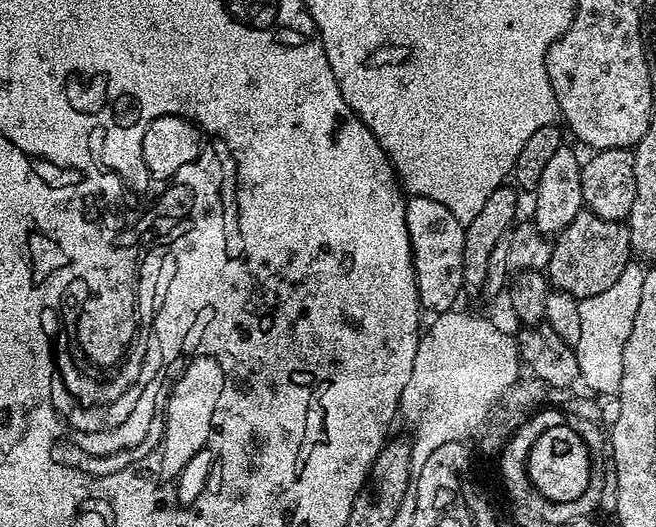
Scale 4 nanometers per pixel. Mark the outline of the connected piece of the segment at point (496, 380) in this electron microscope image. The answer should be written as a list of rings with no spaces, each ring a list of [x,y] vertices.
[[[460,311],[441,312],[429,328],[427,325],[423,329],[414,354],[414,370],[410,370],[410,382],[406,382],[406,390],[402,390],[399,415],[412,427],[412,466],[416,470],[426,466],[426,458],[430,458],[438,446],[467,441],[467,436],[472,431],[473,435],[491,416],[492,407],[507,394],[510,386],[521,379],[522,361],[515,335],[511,331],[503,332],[498,325],[480,316]]]

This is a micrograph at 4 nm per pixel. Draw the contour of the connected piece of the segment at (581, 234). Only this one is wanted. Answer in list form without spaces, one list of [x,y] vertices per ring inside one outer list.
[[[582,210],[574,214],[574,222],[555,237],[546,269],[548,283],[555,291],[570,294],[578,301],[594,298],[594,294],[602,294],[602,290],[618,279],[633,256],[627,223],[603,220],[598,214]]]

